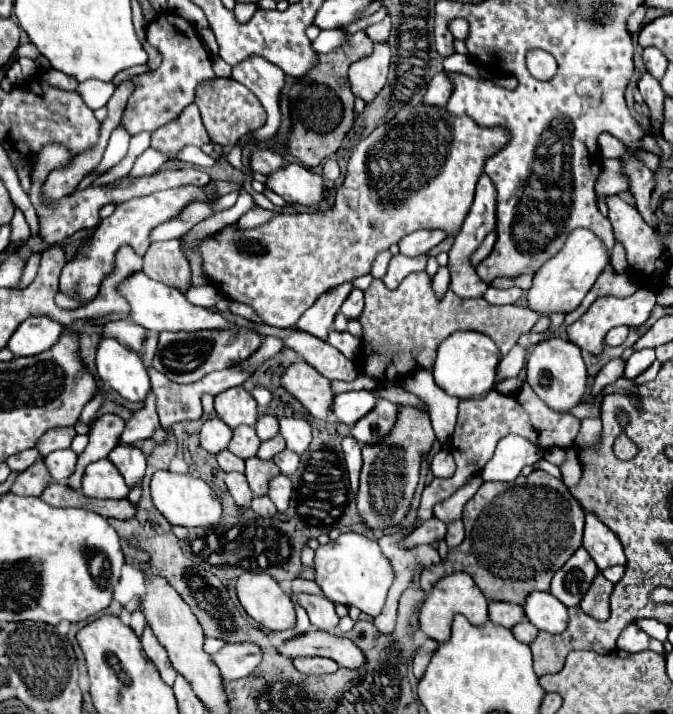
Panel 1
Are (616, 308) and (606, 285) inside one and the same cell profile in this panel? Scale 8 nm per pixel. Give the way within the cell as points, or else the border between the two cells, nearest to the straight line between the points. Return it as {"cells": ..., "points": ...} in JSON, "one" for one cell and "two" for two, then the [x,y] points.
{"cells":"two","points":[[564,328],[577,322],[599,298],[628,298],[635,294],[638,288]]}

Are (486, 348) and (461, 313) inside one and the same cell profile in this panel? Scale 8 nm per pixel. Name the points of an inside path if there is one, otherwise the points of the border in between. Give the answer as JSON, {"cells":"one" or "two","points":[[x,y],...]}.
{"cells":"two","points":[[433,366],[439,344],[453,334],[453,332],[458,331],[474,330],[475,332],[487,334],[497,344],[502,356]]}

